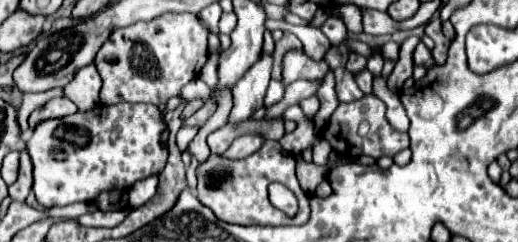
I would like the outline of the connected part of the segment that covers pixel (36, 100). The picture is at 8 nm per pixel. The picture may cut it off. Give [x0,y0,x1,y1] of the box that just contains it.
[17,87,64,133]

